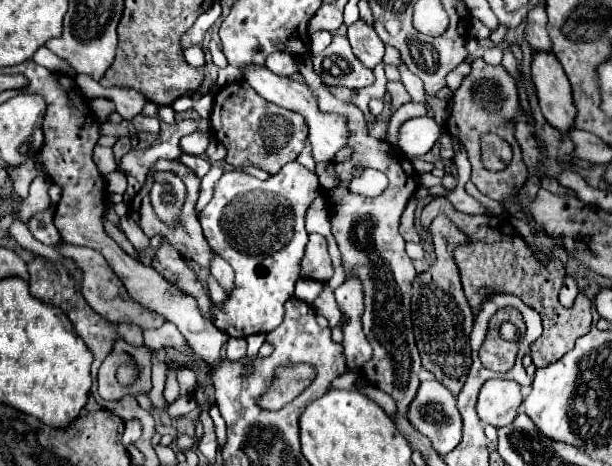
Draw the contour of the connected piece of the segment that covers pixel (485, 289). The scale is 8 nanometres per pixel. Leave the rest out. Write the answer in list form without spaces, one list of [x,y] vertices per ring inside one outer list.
[[[433,197],[421,211],[421,225],[429,229],[437,215],[447,215],[459,231],[463,231],[469,243],[453,249],[453,259],[459,267],[459,277],[463,283],[465,297],[473,309],[473,315],[479,313],[481,299],[495,293],[511,293],[523,299],[523,303],[531,305],[543,321],[543,335],[531,345],[531,357],[535,367],[547,367],[547,363],[555,363],[567,351],[573,349],[575,339],[585,335],[591,329],[591,301],[581,293],[575,299],[571,309],[565,309],[557,295],[561,291],[565,279],[565,267],[561,261],[551,261],[547,267],[541,267],[531,251],[525,247],[525,241],[515,231],[515,227],[507,221],[507,217],[487,217],[487,215],[465,215],[453,209],[447,197]]]

